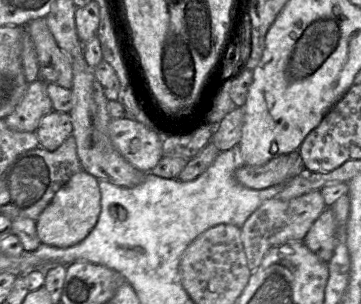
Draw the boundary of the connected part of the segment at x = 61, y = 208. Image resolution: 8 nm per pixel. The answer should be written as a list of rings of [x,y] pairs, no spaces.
[[[84,170],[74,174],[54,195],[36,221],[36,231],[41,243],[66,248],[81,242],[94,228],[100,211],[101,194],[98,179]]]

